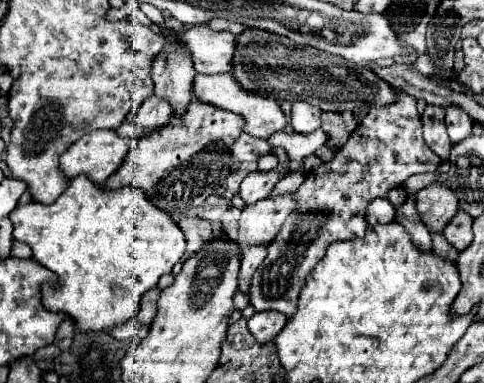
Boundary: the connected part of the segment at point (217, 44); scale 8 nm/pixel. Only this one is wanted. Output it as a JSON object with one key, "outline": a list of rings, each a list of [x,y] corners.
{"outline":[[[194,25],[186,31],[172,33],[162,27],[162,35],[170,41],[182,43],[194,63],[196,73],[230,73],[236,37],[228,31],[212,31],[206,25]]]}

